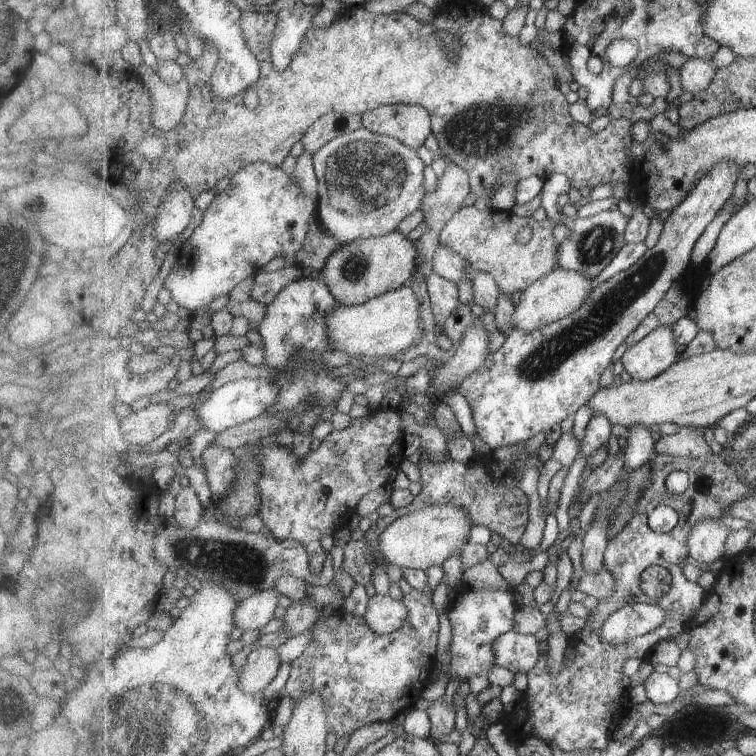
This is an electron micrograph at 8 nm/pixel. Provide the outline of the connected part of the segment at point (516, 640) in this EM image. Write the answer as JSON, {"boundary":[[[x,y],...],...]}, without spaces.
{"boundary":[[[517,631],[507,632],[503,636],[499,636],[493,642],[493,650],[495,650],[495,662],[497,665],[512,670],[515,674],[524,672],[526,675],[533,670],[541,658],[541,644],[534,635],[524,635]]]}

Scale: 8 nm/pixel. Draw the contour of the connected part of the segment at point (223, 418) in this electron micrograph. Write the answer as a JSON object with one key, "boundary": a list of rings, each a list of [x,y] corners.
{"boundary":[[[263,374],[259,377],[237,379],[224,382],[214,390],[209,398],[196,410],[197,418],[201,418],[203,429],[222,433],[227,429],[236,427],[241,423],[253,420],[262,414],[268,413],[279,400],[279,386],[274,381],[267,379]]]}

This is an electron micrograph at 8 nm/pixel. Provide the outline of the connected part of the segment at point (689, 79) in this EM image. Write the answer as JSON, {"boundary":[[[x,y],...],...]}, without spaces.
{"boundary":[[[689,57],[680,67],[683,88],[693,95],[705,90],[717,74],[717,68],[711,60]]]}

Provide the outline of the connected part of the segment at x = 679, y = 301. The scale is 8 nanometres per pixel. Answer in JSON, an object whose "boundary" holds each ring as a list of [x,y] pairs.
{"boundary":[[[705,261],[701,266],[695,266],[693,263],[689,264],[684,276],[677,279],[677,282],[673,284],[673,288],[665,294],[665,298],[660,302],[660,305],[627,338],[625,342],[627,348],[636,345],[637,342],[649,336],[656,328],[673,326],[682,318],[692,315],[696,293],[701,288],[705,278],[711,278],[709,262]]]}

